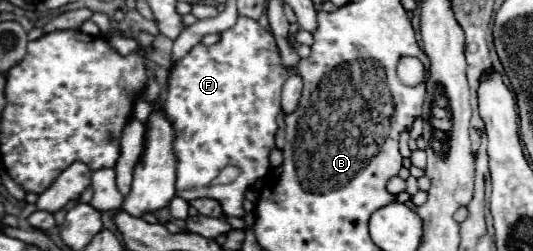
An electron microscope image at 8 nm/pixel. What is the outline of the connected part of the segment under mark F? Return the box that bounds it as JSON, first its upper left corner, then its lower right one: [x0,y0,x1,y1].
[165,16,289,218]

